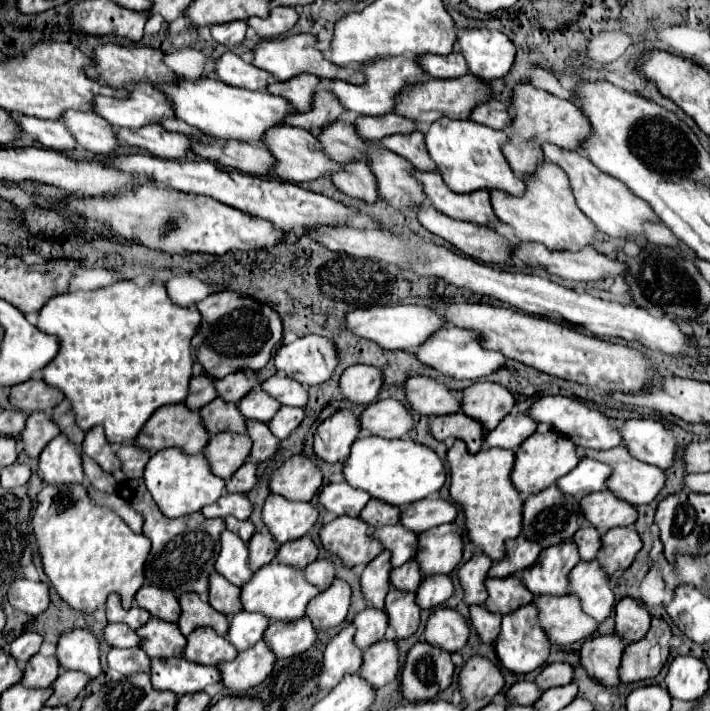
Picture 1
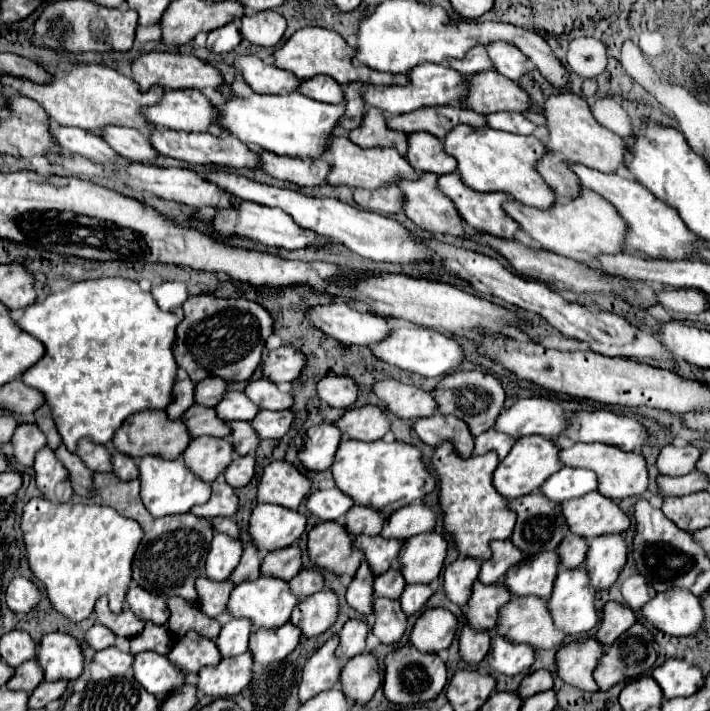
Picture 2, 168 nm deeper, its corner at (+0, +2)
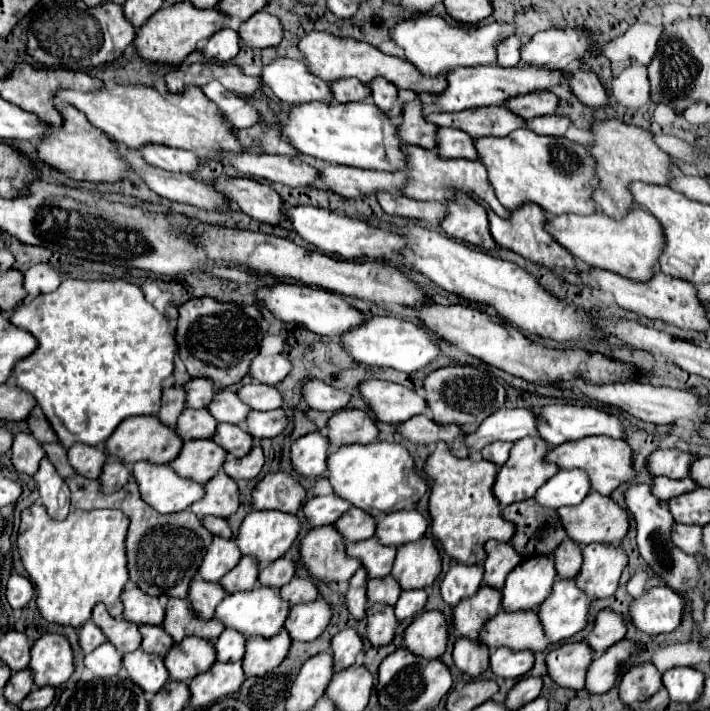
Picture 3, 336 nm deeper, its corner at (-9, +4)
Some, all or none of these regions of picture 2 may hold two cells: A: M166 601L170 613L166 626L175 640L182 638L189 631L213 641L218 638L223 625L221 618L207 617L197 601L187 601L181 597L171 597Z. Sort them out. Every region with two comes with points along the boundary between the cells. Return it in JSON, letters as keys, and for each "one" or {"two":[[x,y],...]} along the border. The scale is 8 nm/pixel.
{"A":"one"}

